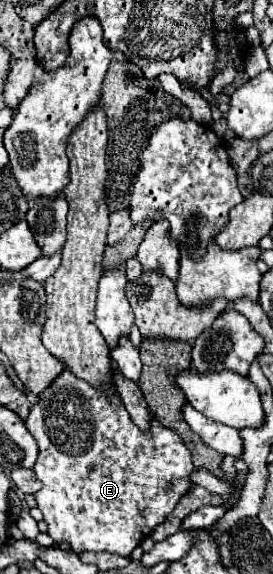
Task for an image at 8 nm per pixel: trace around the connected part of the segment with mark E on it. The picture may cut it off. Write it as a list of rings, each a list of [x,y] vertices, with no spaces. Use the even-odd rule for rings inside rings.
[[[64,369],[62,375],[58,377],[58,381],[54,381],[54,383],[40,395],[38,403],[30,409],[30,415],[28,415],[28,419],[26,419],[26,427],[28,427],[28,431],[34,435],[34,439],[38,441],[38,447],[40,447],[40,453],[38,453],[38,459],[36,459],[36,465],[34,465],[34,473],[36,473],[36,477],[42,481],[42,489],[40,489],[34,497],[36,497],[36,501],[38,501],[38,509],[44,513],[44,521],[48,523],[48,533],[52,535],[54,543],[68,541],[68,543],[72,545],[72,551],[74,551],[74,553],[82,553],[82,551],[108,551],[108,553],[116,553],[116,555],[122,555],[122,557],[130,557],[132,549],[138,547],[146,537],[150,536],[154,528],[165,521],[166,517],[168,517],[168,513],[170,513],[170,511],[174,509],[174,505],[178,503],[178,499],[180,499],[184,493],[188,493],[188,489],[190,489],[190,485],[192,485],[188,475],[190,475],[192,469],[194,469],[190,451],[186,449],[186,445],[182,443],[182,439],[180,439],[174,431],[162,427],[156,419],[154,419],[152,423],[154,423],[154,425],[152,425],[150,433],[144,435],[144,433],[132,423],[130,415],[126,413],[126,409],[124,409],[124,405],[122,405],[122,401],[120,401],[120,397],[118,397],[118,393],[112,391],[112,393],[106,397],[104,393],[96,391],[90,383],[86,383],[86,381],[82,381],[82,379],[78,379],[78,377],[74,377],[68,369]]]

